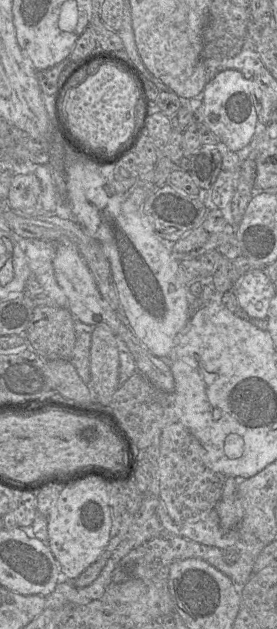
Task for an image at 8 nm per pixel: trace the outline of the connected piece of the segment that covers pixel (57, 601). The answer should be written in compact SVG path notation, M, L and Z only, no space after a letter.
M122 541L107 560L99 576L87 587L77 588L73 582L61 579L54 591L45 598L44 609L59 609L66 604L86 605L102 599L107 587L112 583L112 573L116 565L133 548L135 542Z

